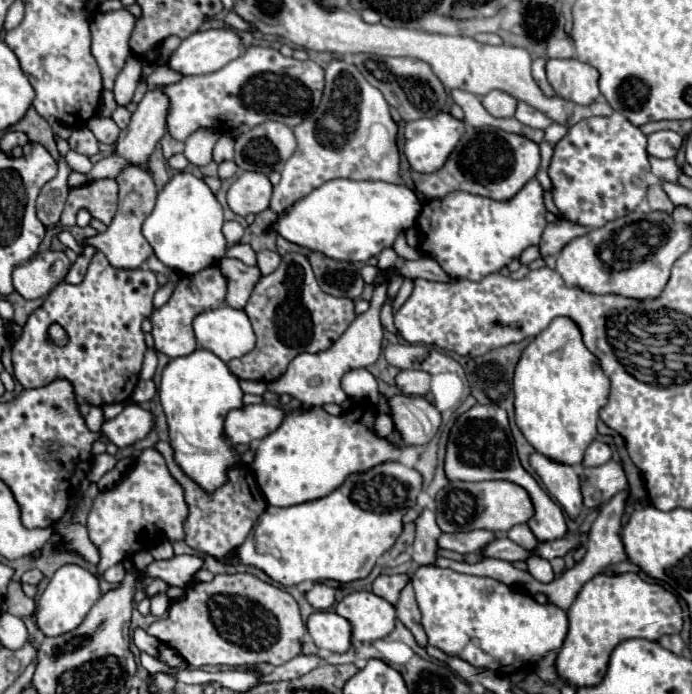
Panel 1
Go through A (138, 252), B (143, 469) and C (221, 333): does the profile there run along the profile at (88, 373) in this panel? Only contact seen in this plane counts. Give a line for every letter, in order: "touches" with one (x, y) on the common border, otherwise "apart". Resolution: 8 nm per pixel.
A: touches (114, 265)
B: apart
C: apart

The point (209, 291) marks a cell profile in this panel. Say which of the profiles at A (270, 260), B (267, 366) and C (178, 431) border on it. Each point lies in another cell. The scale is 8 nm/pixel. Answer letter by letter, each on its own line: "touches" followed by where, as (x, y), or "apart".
A: apart
B: apart
C: touches (186, 354)

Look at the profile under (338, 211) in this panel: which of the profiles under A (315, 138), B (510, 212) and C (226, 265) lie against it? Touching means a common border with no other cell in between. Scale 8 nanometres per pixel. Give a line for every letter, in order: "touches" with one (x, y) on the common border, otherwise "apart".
A: touches (340, 178)
B: touches (417, 215)
C: apart

